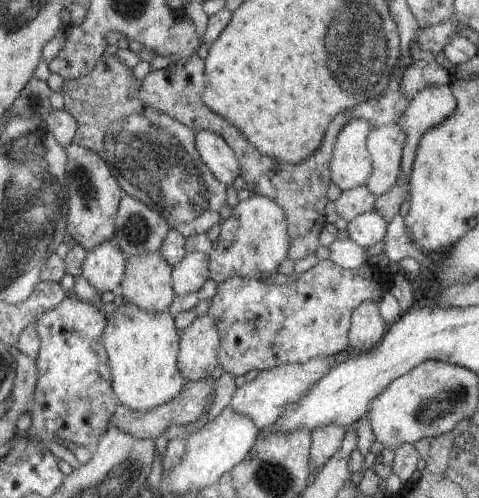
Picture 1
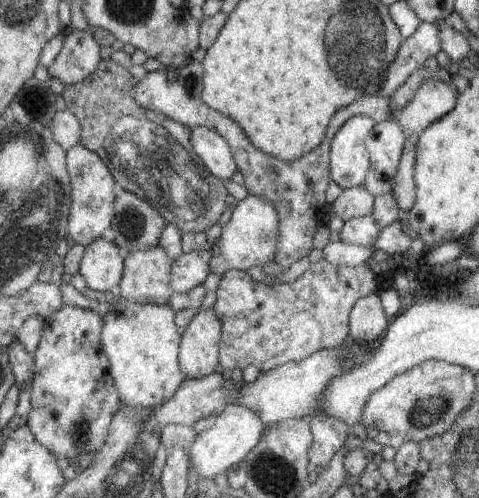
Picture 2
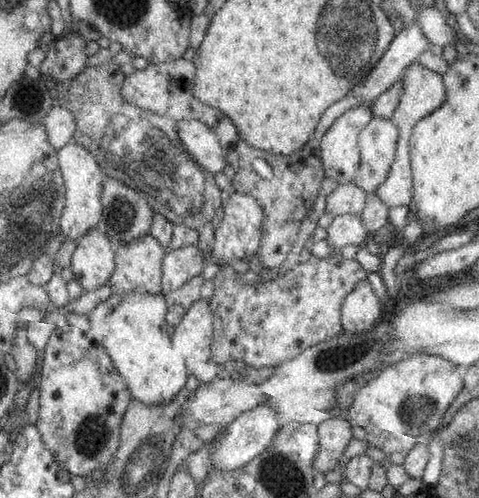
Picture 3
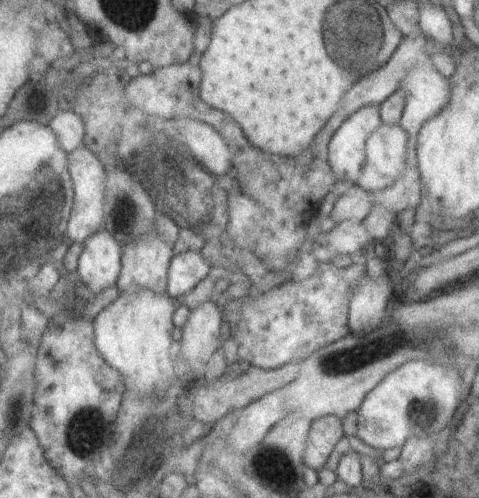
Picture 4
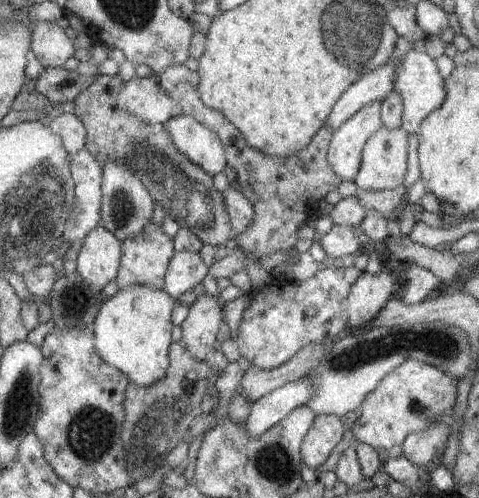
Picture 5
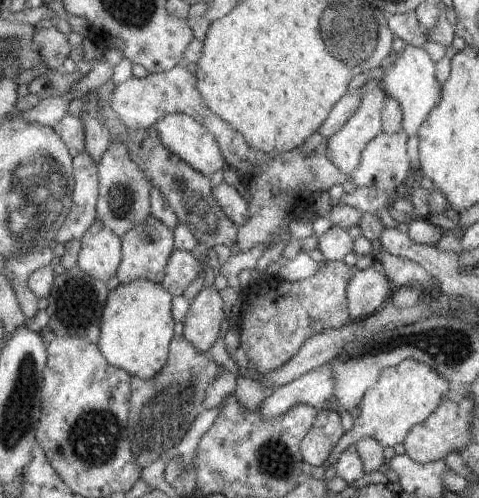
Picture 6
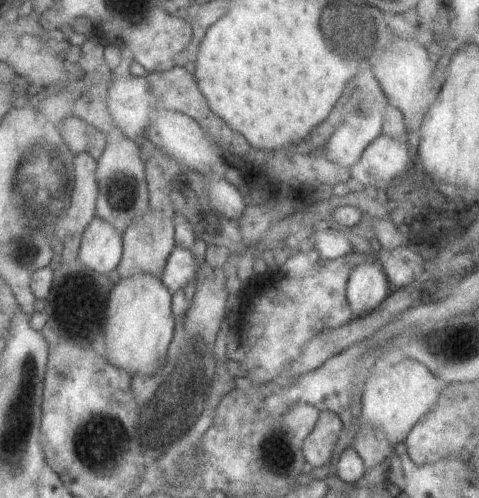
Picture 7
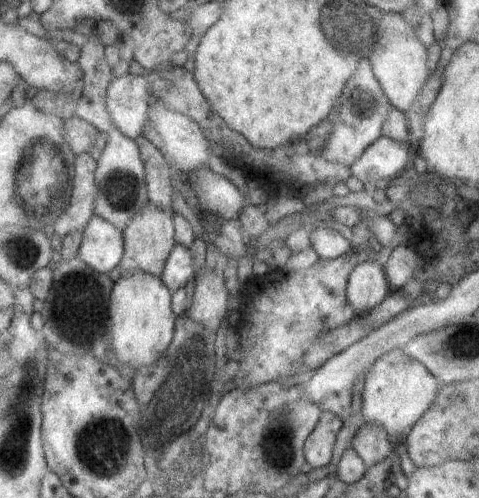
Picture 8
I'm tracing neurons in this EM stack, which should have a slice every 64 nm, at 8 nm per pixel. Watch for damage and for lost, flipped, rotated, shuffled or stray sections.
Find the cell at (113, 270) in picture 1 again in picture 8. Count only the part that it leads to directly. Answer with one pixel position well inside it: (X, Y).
(101, 243)

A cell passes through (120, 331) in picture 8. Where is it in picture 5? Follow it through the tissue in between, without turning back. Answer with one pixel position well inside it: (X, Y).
(132, 332)

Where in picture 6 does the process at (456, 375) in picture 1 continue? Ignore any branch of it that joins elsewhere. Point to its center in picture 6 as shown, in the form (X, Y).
(405, 395)

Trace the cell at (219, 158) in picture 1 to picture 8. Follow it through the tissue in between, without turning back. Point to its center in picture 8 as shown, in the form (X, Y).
(180, 140)

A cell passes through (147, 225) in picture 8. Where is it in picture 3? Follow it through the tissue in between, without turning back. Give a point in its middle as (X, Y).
(139, 270)

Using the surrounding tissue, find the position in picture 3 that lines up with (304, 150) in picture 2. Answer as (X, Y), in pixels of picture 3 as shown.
(297, 147)

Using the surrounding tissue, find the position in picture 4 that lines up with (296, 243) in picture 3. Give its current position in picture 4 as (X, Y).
(303, 246)

